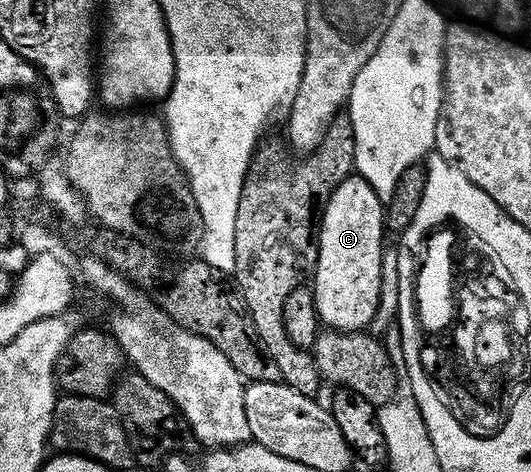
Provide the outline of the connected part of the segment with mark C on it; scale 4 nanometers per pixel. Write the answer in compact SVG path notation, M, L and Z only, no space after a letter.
M349 176L334 188L334 196L324 209L320 224L320 240L316 247L318 260L314 263L312 295L316 301L316 311L325 327L345 332L364 332L376 318L380 306L380 273L384 270L384 215L385 203L376 195L376 190L364 178Z

